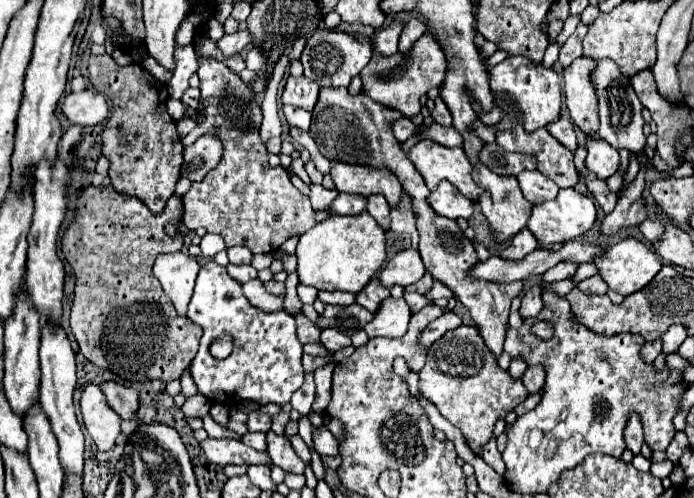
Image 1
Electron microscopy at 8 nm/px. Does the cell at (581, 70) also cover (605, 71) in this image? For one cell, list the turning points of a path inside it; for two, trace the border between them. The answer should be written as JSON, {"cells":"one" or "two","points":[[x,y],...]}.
{"cells":"two","points":[[597,61],[596,69],[592,72],[592,80],[593,85],[596,85],[597,88],[597,97],[599,102],[598,137]]}

